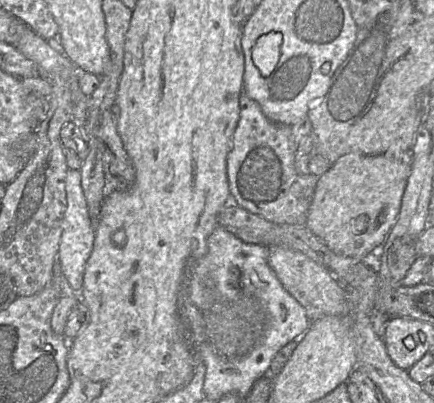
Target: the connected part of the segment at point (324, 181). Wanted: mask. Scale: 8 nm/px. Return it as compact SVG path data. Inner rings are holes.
M358 153L341 156L329 170L318 177L305 225L335 254L362 260L369 253L381 248L396 223L410 171L411 153L405 156Z

